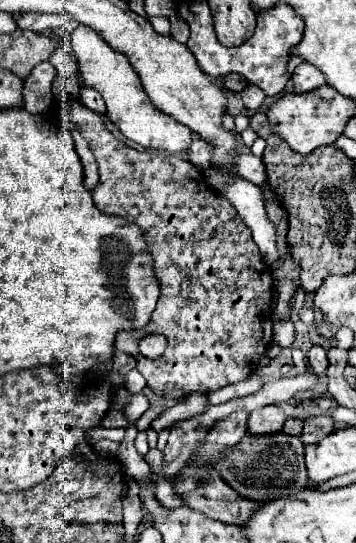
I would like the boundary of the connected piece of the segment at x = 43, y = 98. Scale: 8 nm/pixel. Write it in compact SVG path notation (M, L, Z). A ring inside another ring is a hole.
M50 61L38 63L30 75L24 79L24 107L30 113L42 113L46 111L53 102L52 81L56 75L56 67Z

